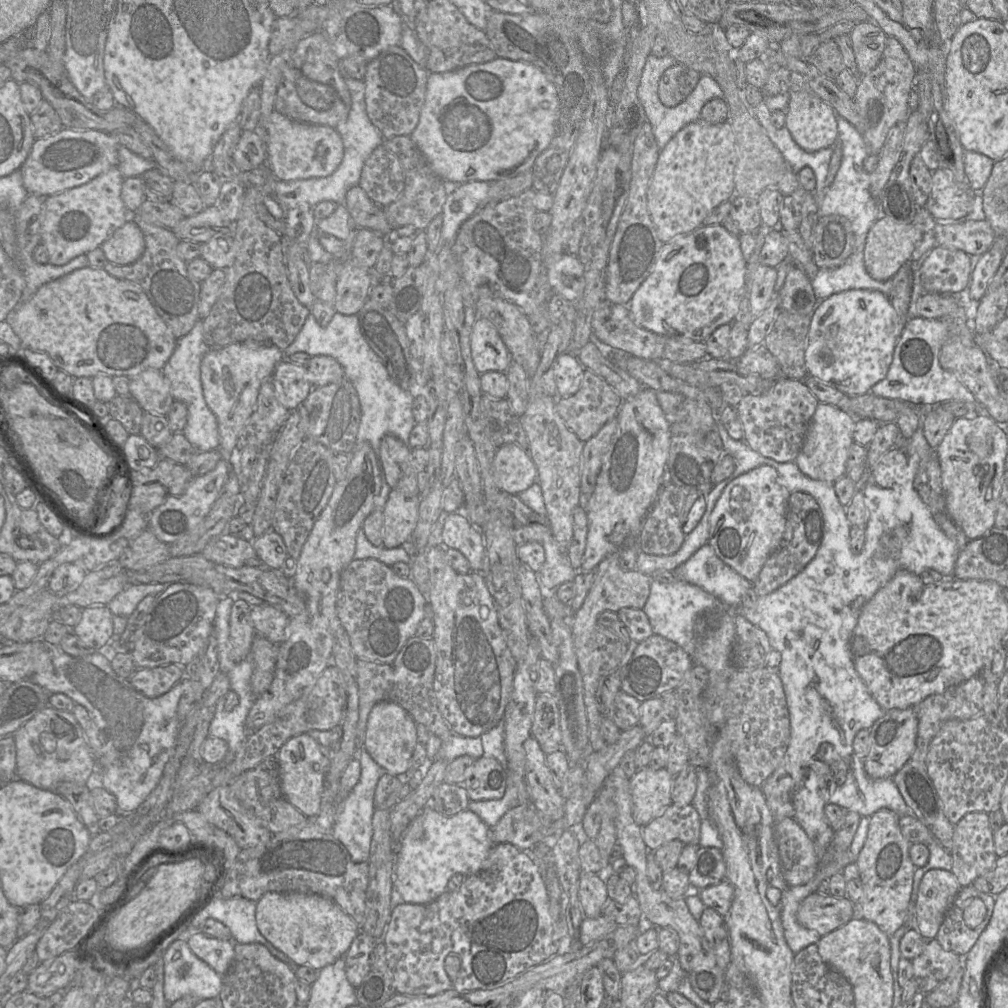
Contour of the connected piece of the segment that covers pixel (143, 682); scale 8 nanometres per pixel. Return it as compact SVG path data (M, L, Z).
M177 664L140 668L129 677L129 681L137 691L146 697L156 698L168 692L184 678L183 669L184 666Z

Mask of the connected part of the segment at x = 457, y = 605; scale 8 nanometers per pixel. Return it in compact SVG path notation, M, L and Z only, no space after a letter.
M443 545L423 552L429 571L429 602L436 650L434 693L437 706L453 733L465 737L479 737L496 726L504 717L513 689L517 662L513 658L498 620L498 612L486 578L476 571L460 574L449 564Z

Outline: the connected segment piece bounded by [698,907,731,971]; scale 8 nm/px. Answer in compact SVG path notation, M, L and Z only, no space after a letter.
M705 907L698 922L715 954L717 965L725 971L731 962L731 952L724 917L714 909Z

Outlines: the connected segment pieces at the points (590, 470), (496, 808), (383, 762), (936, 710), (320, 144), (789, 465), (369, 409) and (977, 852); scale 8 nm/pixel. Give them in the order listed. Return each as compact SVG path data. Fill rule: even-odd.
M615 417L608 421L597 434L583 443L579 504L583 508L586 507L595 489L597 477L601 469L602 457L610 444L616 427L617 420Z
M510 782L507 784L506 792L502 798L496 800L470 800L467 809L477 814L488 827L492 828L507 811L518 805L520 804L517 788Z
M388 700L373 706L367 721L364 747L382 768L392 775L407 771L416 743L416 722L403 707Z
M975 675L958 685L949 687L942 693L926 697L912 707L918 719L918 731L915 749L910 760L925 763L929 746L944 722L952 719L970 720L982 714L983 695L983 680L980 675Z
M275 109L267 119L267 132L267 165L271 174L282 181L326 177L343 159L343 141L333 127L295 121Z
M933 406L916 407L920 414L920 424L913 435L904 440L907 466L900 483L893 488L884 489L870 480L861 488L868 518L864 546L858 555L851 552L851 525L846 516L846 507L837 498L834 483L809 478L800 471L795 461L779 463L760 455L744 440L731 438L718 419L716 429L722 439L725 454L734 458L734 472L707 493L706 509L701 520L685 536L677 552L672 555L651 555L640 550L637 556L636 569L644 575L651 576L658 570L674 571L707 543L710 515L725 487L740 475L762 465L774 467L790 493L810 494L822 511L823 539L815 557L808 565L785 585L768 595L758 597L754 608L742 605L731 608L733 615L740 614L762 629L767 634L772 649L781 653L777 673L786 696L790 740L778 768L782 767L795 782L795 793L792 796L794 819L814 842L819 852L820 862L815 875L806 884L788 887L783 893L781 921L785 940L794 954L811 944L817 944L822 937L816 931L798 923L796 914L799 905L808 895L817 891L823 880L836 873L842 873L845 866L855 863L857 858L849 849L835 850L832 847L835 831L824 814L824 806L833 803L842 809L869 817L887 808L899 816L915 817L893 779L870 778L864 769L863 759L853 750L855 734L861 729L870 729L886 710L871 696L858 675L849 652L849 641L863 606L897 571L907 570L920 575L926 569L933 569L944 578L954 578L954 567L960 550L937 526L929 508L913 486L920 461L933 450L923 433L923 416L926 411L924 409ZM823 742L830 743L838 755L838 759L832 764L817 759Z
M336 312L325 327L316 321L310 313L294 341L283 350L285 357L297 352L306 352L311 357L327 355L336 359L343 367L347 377L355 387L361 405L361 420L356 437L356 445L368 442L373 448L381 475L381 490L375 499L375 508L383 509L390 491L380 456L380 441L383 436L391 434L408 445L410 433L416 424L412 413L415 391L406 391L390 378L381 359L372 350L362 335L357 314L345 315Z
M986 812L967 813L955 824L950 852L952 856L951 872L960 886L971 885L976 878L986 874L994 867L998 856L995 853L993 833Z

